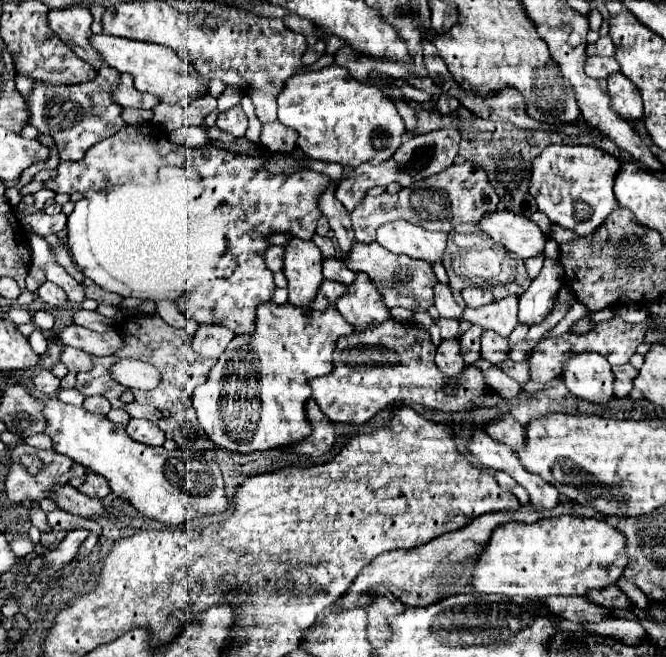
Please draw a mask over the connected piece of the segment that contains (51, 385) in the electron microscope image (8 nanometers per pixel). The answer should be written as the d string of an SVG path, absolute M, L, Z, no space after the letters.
M40 371L34 377L34 387L36 391L40 391L42 395L54 395L60 389L60 379L52 375L52 371Z

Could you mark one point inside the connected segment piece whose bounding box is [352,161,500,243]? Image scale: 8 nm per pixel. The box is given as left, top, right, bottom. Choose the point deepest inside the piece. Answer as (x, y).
(452, 197)

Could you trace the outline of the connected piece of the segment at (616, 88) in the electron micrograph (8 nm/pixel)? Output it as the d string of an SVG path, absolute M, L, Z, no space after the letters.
M614 73L607 79L607 92L612 97L614 109L628 121L642 119L642 99L640 91L636 91L634 83L622 73Z

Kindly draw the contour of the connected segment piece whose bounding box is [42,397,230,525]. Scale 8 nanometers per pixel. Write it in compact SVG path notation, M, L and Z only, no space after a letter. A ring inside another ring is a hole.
M46 397L42 401L46 435L52 437L54 451L102 475L112 493L120 499L130 499L130 503L144 517L164 525L184 525L186 521L198 517L228 511L230 501L226 497L226 487L218 465L220 457L216 451L166 451L164 447L142 445L132 441L126 435L126 429L118 423L112 423L108 417L62 403L58 397Z

